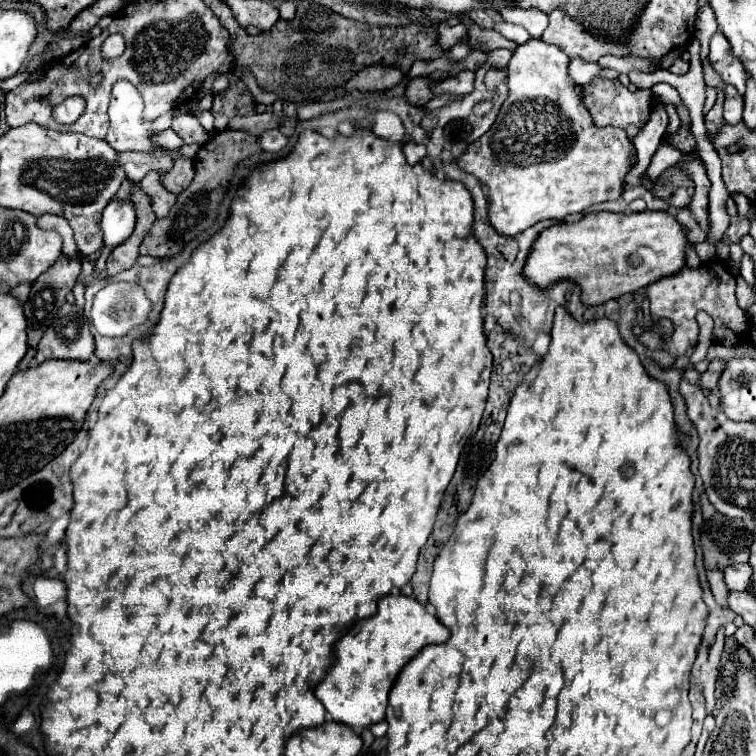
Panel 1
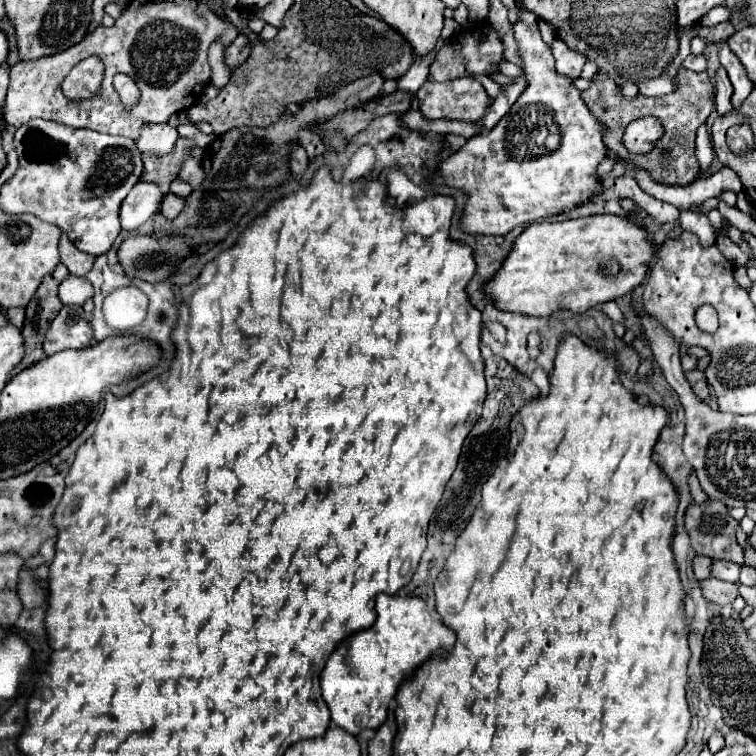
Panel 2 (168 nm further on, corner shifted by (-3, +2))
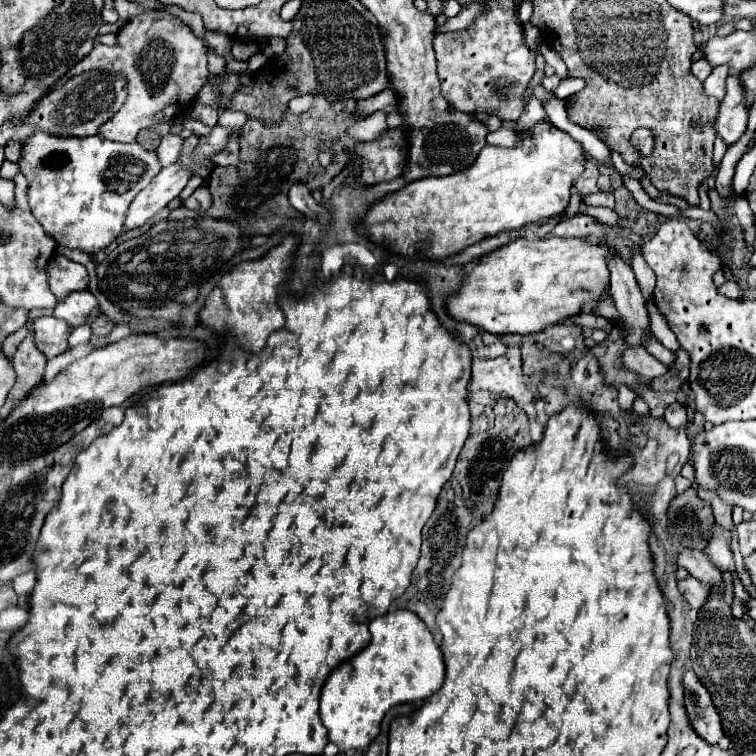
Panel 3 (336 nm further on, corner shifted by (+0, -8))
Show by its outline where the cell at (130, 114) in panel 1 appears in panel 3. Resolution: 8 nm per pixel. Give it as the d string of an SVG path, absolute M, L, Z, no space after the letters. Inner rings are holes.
M165 135L157 147L157 155L159 155L159 161L165 165L171 165L177 161L179 157L179 151L181 151L181 143L183 139L179 135Z

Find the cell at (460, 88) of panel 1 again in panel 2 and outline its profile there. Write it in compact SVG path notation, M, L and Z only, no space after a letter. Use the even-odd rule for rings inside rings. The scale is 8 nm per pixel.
M452 79L452 81L426 81L418 93L416 93L418 101L420 101L420 113L434 121L434 119L448 119L448 121L466 121L466 123L474 123L478 119L484 117L486 109L492 105L492 99L488 97L488 93L484 91L482 83L478 83L476 79Z

